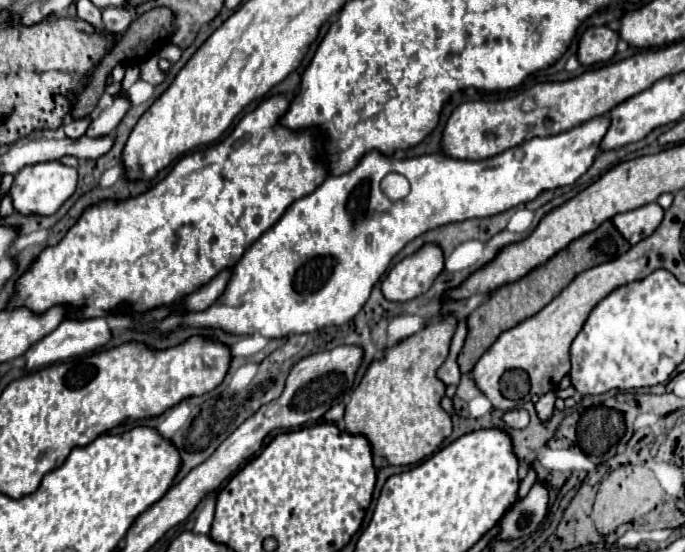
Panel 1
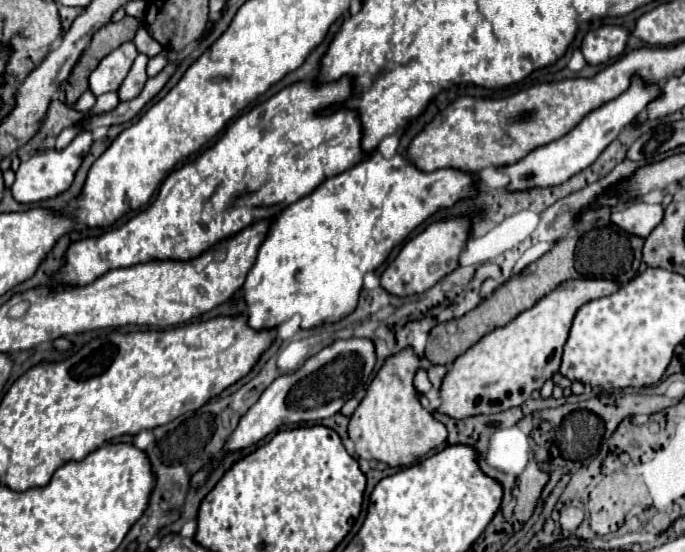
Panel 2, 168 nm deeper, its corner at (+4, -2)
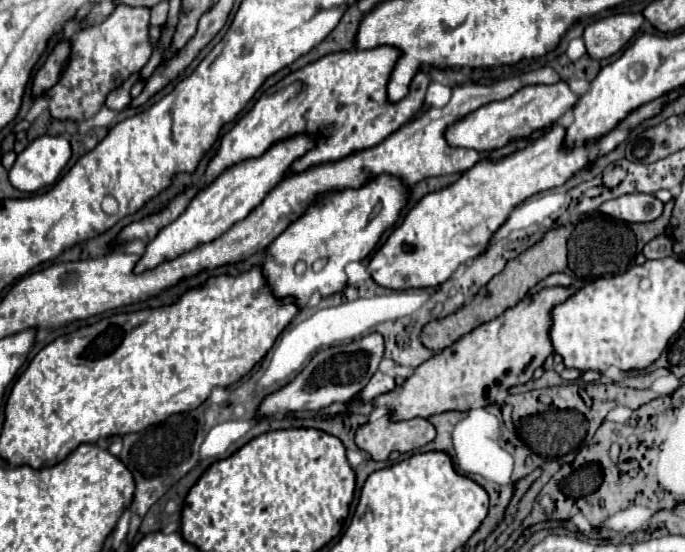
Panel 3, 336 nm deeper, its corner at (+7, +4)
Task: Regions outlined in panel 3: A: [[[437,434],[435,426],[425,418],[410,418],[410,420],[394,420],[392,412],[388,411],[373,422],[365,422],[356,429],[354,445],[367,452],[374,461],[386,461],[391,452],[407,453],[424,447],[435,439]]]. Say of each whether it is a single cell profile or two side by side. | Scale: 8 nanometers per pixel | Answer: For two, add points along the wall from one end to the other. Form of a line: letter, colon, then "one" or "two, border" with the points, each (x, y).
A: one

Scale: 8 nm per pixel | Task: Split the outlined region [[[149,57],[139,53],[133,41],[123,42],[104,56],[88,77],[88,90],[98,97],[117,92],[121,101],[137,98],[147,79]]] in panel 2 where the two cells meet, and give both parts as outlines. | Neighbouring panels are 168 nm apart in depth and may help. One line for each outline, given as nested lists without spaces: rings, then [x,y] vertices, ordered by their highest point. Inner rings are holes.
[[[133,41],[123,42],[111,54],[104,56],[88,77],[88,90],[98,97],[106,92],[117,92],[130,72],[139,51]]]
[[[138,53],[138,57],[135,58],[130,72],[128,72],[126,79],[117,90],[117,94],[121,101],[130,101],[139,96],[149,78],[147,75],[148,61],[149,57],[146,54]]]

